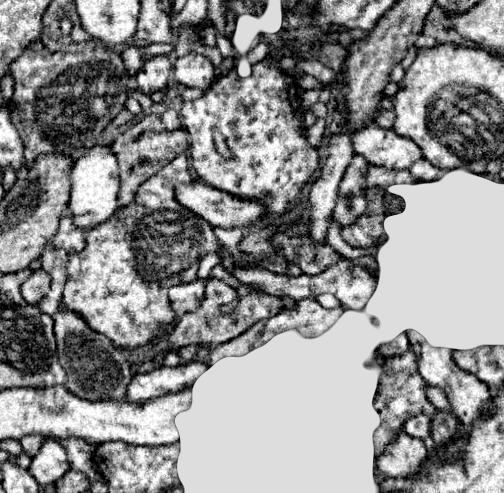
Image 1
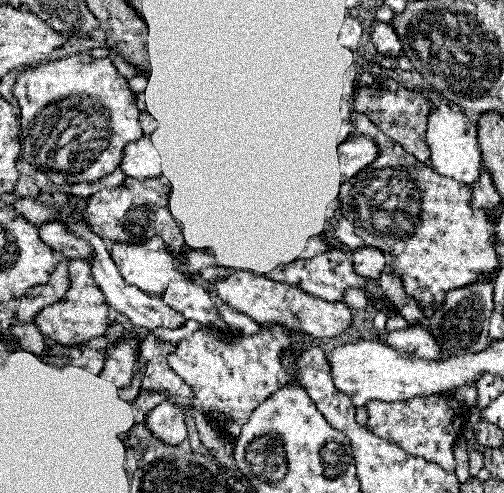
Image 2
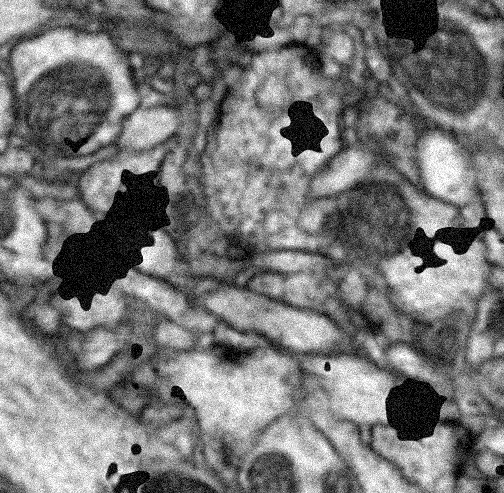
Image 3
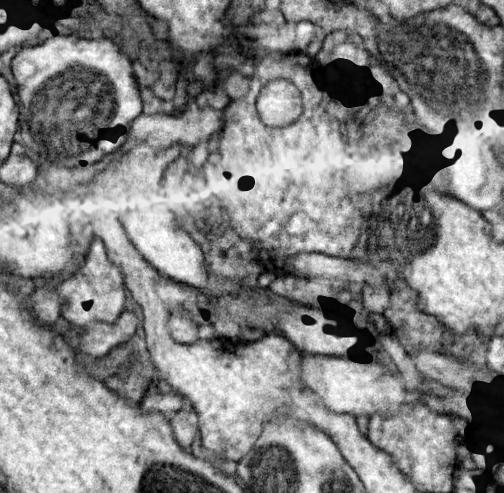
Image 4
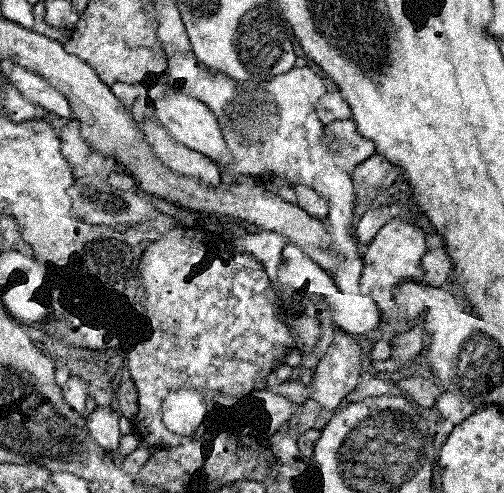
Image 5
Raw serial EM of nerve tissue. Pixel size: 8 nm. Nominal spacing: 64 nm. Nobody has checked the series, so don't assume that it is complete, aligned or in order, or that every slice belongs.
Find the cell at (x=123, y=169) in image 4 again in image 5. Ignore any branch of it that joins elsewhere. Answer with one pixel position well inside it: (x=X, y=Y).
(x=339, y=371)

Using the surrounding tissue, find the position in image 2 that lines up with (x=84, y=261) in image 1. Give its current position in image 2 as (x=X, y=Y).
(x=463, y=213)

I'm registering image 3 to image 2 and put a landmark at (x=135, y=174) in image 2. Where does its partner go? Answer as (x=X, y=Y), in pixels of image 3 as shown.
(x=128, y=149)

